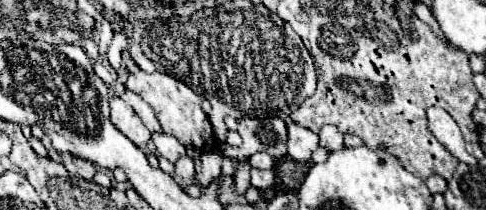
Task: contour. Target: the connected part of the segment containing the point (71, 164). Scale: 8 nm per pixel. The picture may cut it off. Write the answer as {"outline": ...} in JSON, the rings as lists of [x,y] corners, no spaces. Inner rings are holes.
{"outline":[[[63,156],[63,166],[69,170],[71,176],[77,176],[77,178],[85,178],[85,180],[91,180],[95,176],[95,166],[87,160],[81,160],[81,158],[75,158],[75,156]]]}

